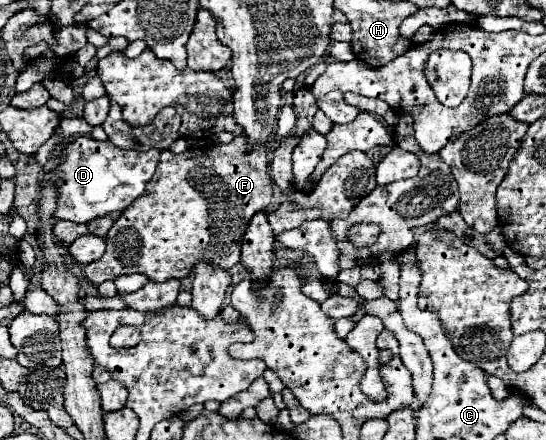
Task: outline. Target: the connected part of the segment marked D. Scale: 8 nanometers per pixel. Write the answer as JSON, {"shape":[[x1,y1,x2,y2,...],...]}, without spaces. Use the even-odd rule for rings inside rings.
{"shape":[[78,137,66,145,62,163,54,169,54,179,58,179,60,199,56,219,66,219,74,223,88,223,102,215,118,215,130,207,144,191,158,165,160,151,150,149,146,153,134,149,118,149,110,141,96,141,92,137]]}

